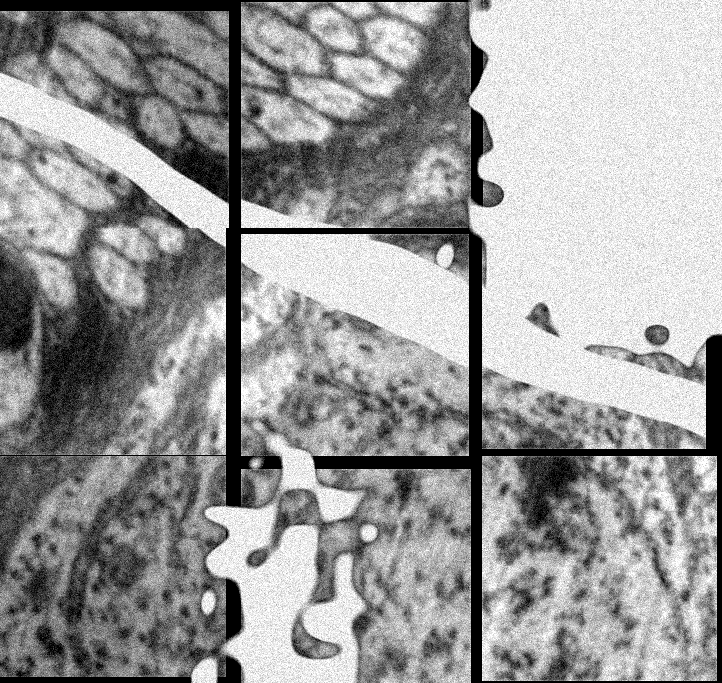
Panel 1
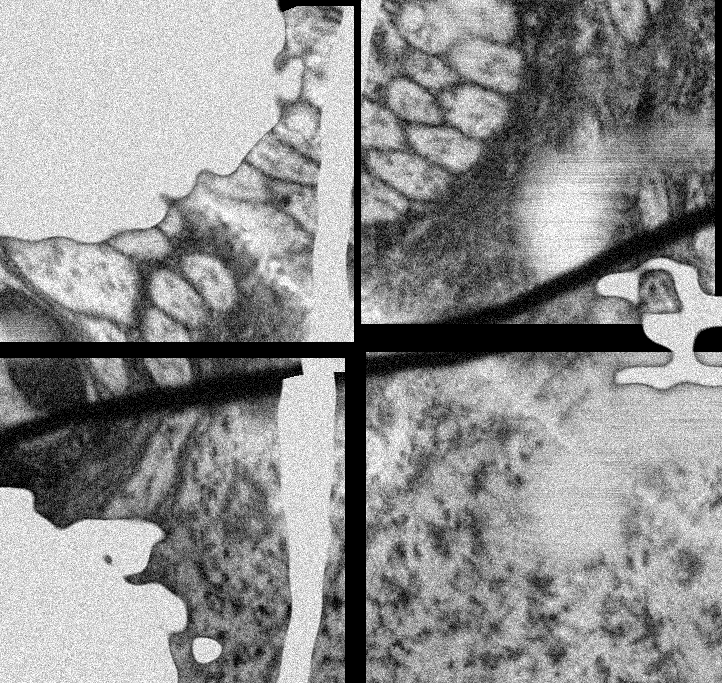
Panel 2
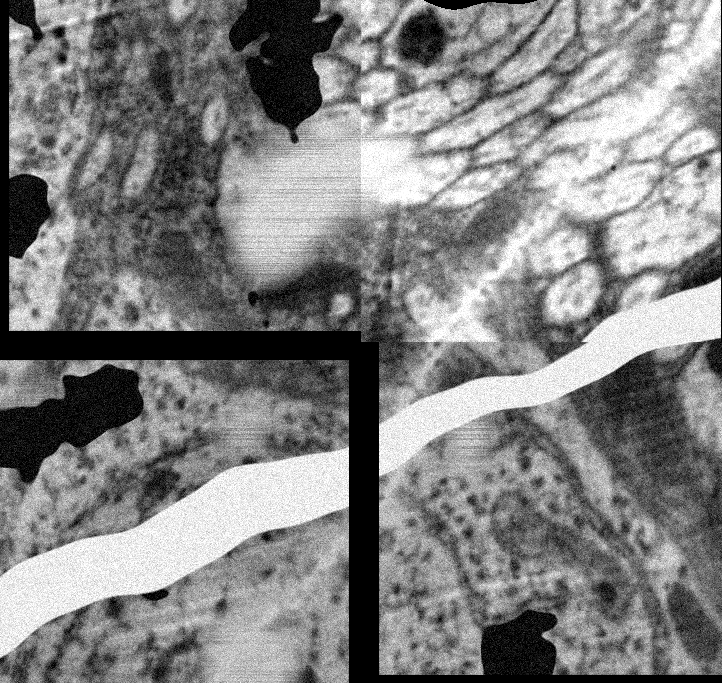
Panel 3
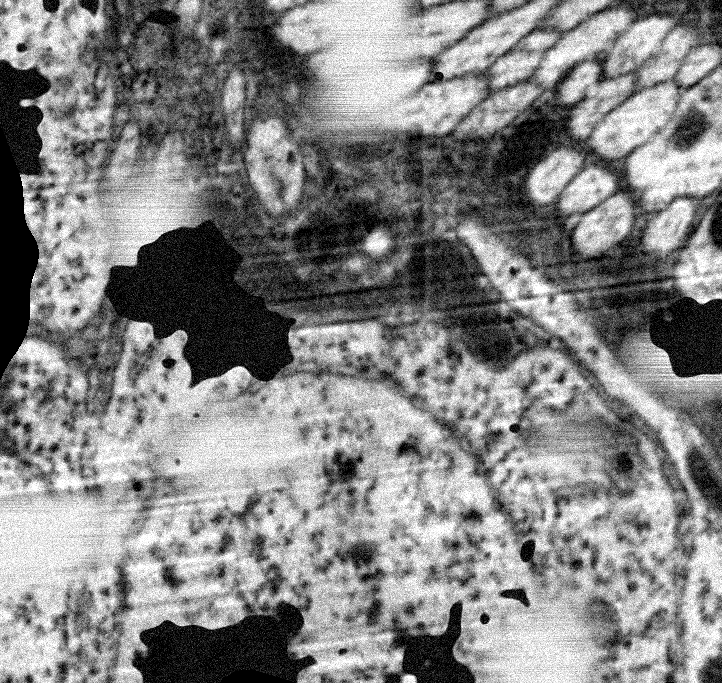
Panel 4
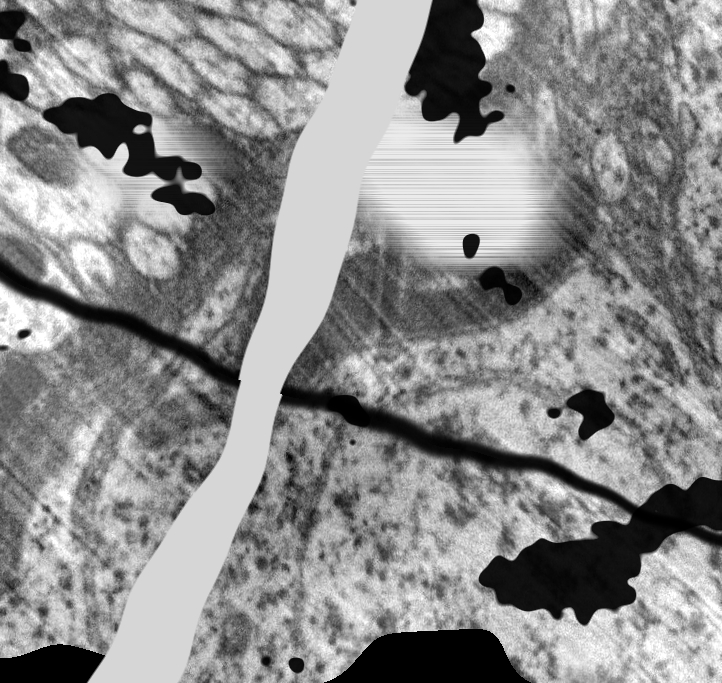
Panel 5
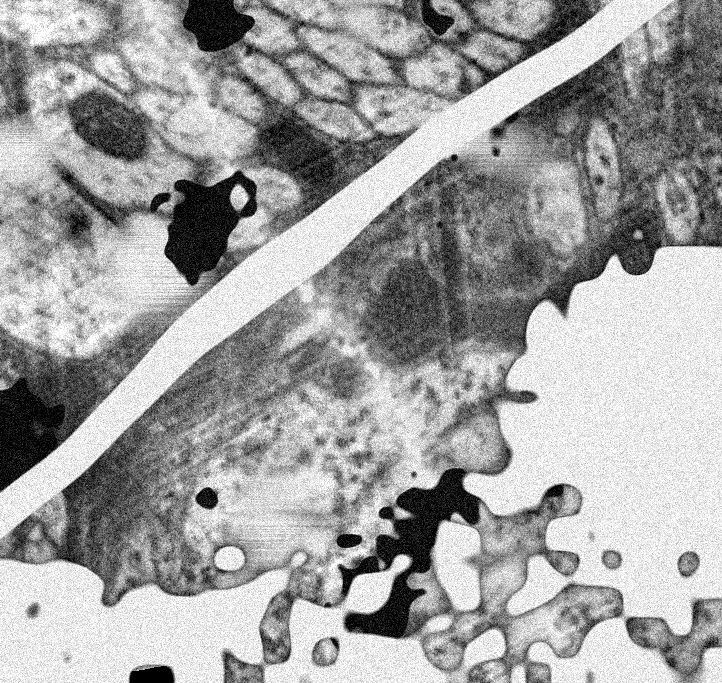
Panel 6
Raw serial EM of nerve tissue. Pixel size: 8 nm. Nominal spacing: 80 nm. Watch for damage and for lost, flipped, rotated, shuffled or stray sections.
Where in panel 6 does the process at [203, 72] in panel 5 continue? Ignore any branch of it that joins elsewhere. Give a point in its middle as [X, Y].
[321, 83]

